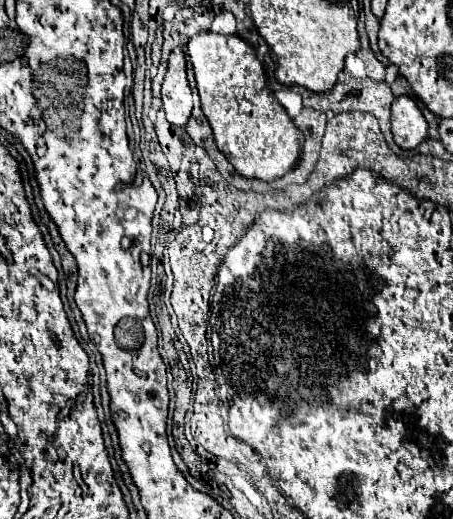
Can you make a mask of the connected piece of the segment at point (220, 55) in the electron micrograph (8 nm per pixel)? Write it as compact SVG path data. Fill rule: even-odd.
M205 32L189 40L189 60L193 64L201 108L211 124L217 148L245 178L277 180L299 160L303 134L267 88L263 64L253 48L239 36Z

